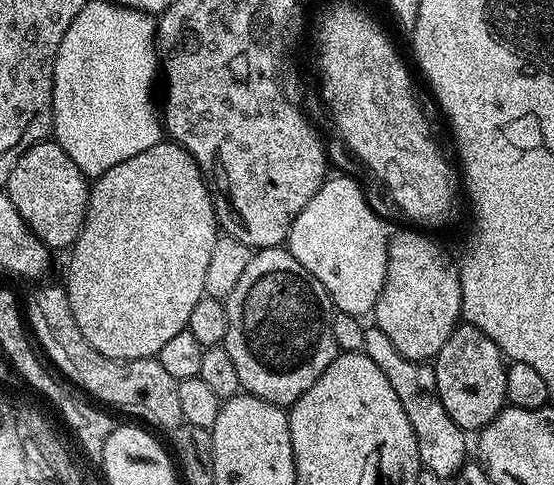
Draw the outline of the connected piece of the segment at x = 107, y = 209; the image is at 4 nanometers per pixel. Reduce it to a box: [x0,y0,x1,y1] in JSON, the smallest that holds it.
[67,141,221,359]

